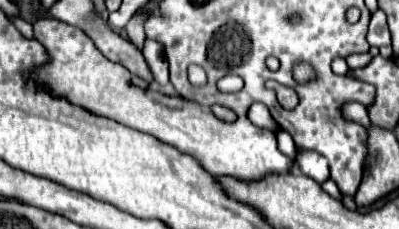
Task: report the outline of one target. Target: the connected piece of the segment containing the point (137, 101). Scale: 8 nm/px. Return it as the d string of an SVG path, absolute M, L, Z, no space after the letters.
M40 19L34 23L34 37L52 57L48 67L38 69L36 77L40 83L48 85L54 95L62 95L70 103L88 107L88 111L116 119L130 129L154 135L156 139L174 145L182 153L196 157L212 175L228 175L250 183L262 181L268 175L294 171L296 163L278 149L274 131L256 127L248 117L236 117L236 121L228 123L212 115L208 107L188 99L168 97L150 87L142 89L132 85L130 71L104 59L84 31L74 29L68 23L60 23L58 19Z

